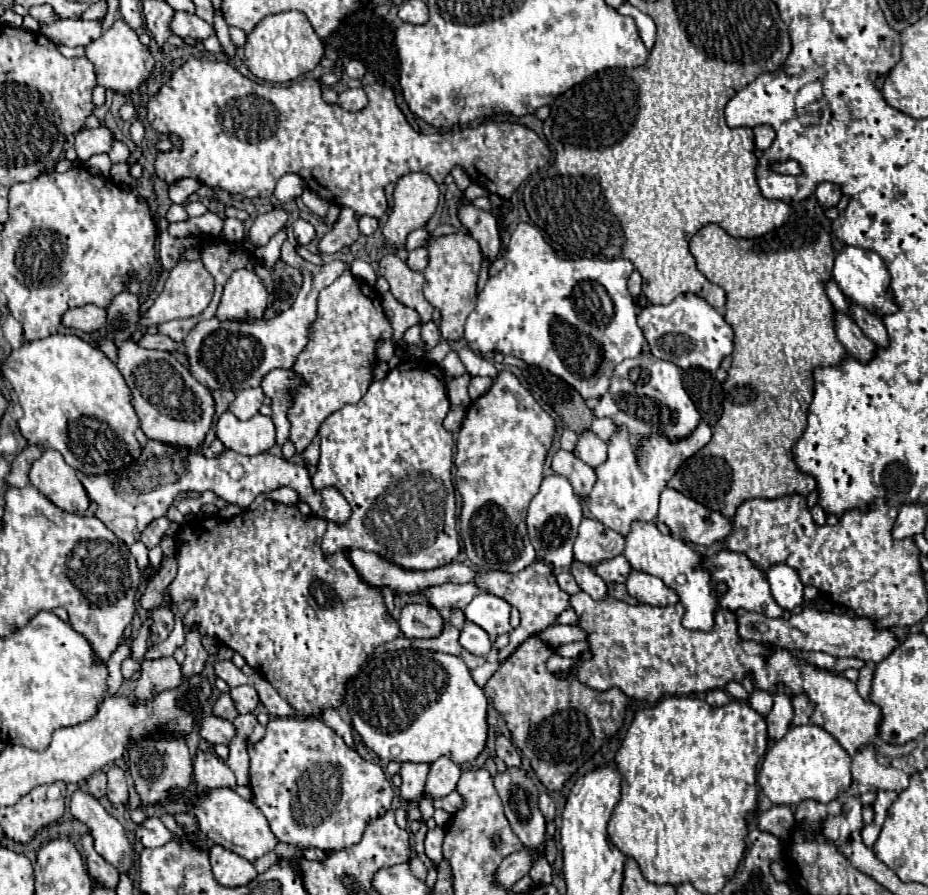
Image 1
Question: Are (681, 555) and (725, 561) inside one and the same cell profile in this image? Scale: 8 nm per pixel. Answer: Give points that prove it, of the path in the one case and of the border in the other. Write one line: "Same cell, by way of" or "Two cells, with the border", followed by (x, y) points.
Two cells, with the border (704, 554), (697, 567), (710, 573), (710, 584), (713, 589), (719, 585), (724, 585), (727, 588), (720, 596), (720, 608)

